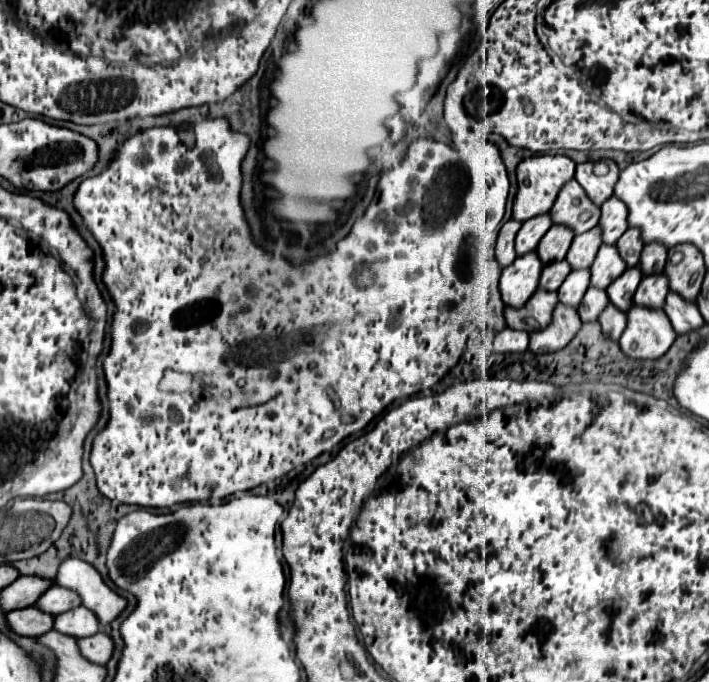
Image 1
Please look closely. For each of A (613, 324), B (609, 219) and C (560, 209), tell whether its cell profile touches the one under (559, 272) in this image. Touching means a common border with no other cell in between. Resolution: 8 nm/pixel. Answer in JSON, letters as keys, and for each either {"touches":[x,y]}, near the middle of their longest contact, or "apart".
{"A":"apart","B":"apart","C":"apart"}

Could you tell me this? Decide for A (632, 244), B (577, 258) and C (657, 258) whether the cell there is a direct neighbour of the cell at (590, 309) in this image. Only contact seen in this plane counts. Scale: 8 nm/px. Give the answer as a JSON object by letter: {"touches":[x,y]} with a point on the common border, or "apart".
{"A":"apart","B":"apart","C":"apart"}

